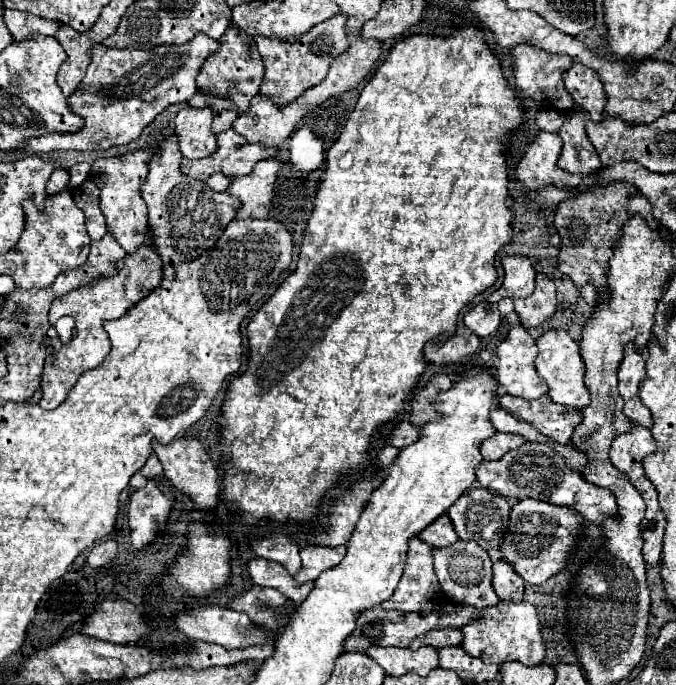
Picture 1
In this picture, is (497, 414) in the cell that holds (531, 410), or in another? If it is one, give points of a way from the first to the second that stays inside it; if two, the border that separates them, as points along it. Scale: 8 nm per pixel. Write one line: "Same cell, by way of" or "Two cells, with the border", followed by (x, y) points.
Two cells, with the border (498, 406), (501, 406), (505, 411), (515, 413), (523, 421), (531, 423), (540, 434), (546, 437), (546, 440)

